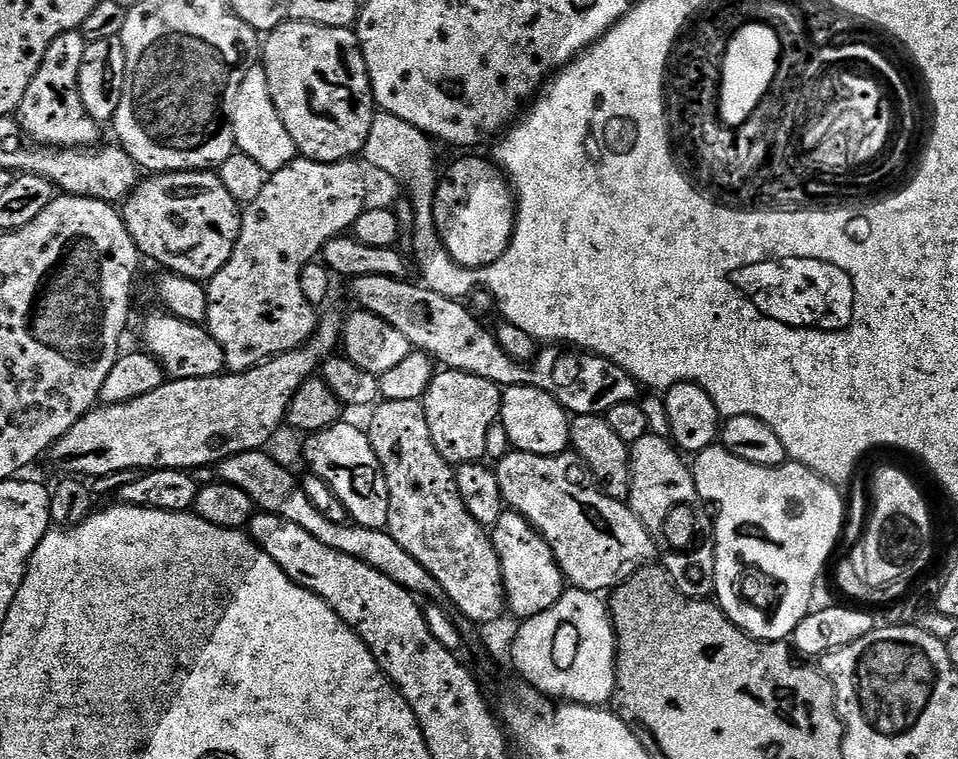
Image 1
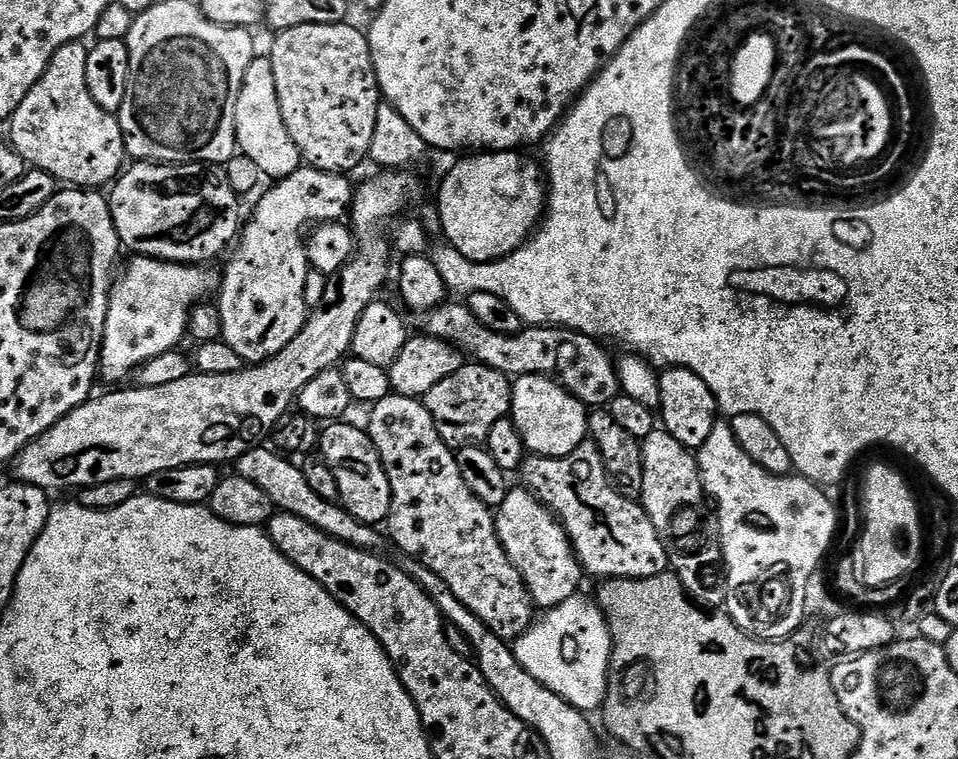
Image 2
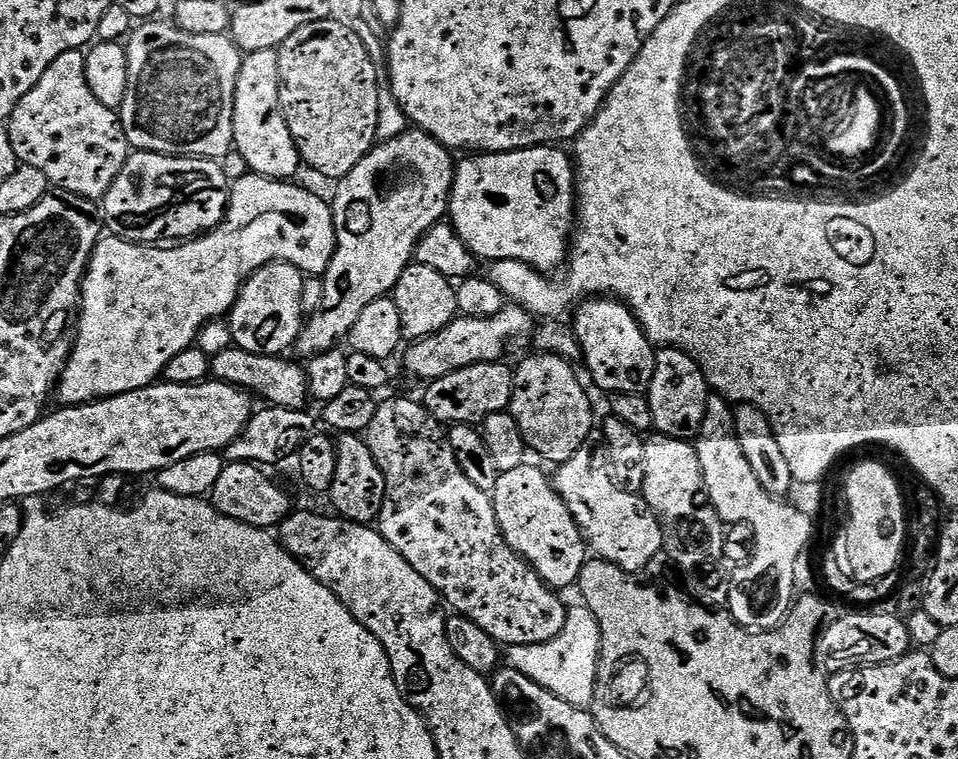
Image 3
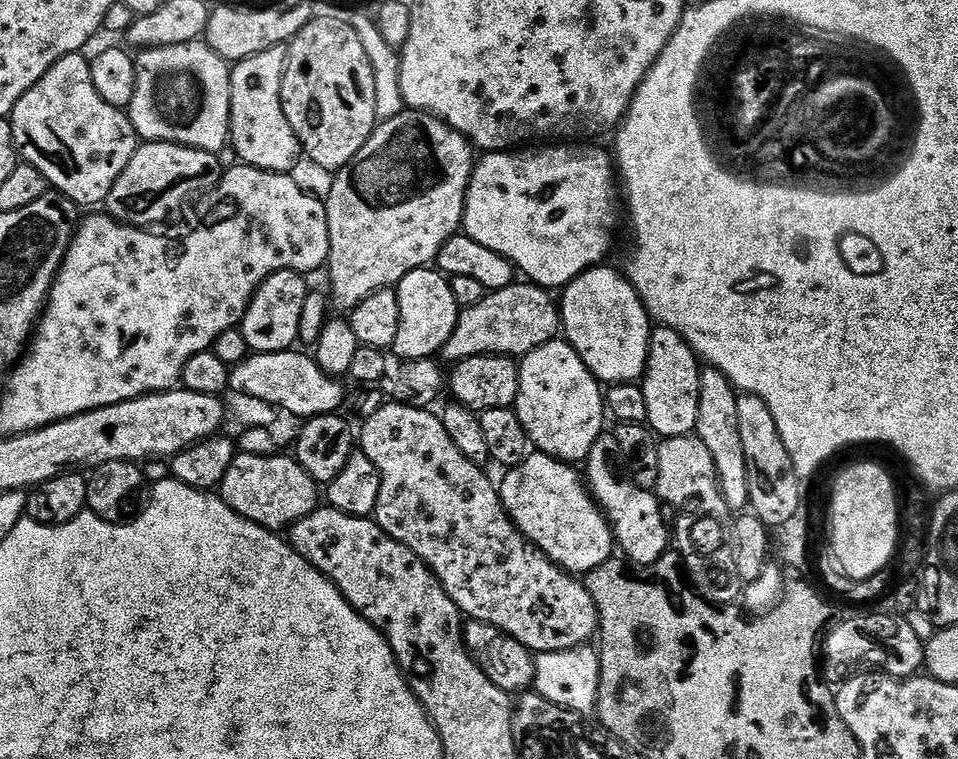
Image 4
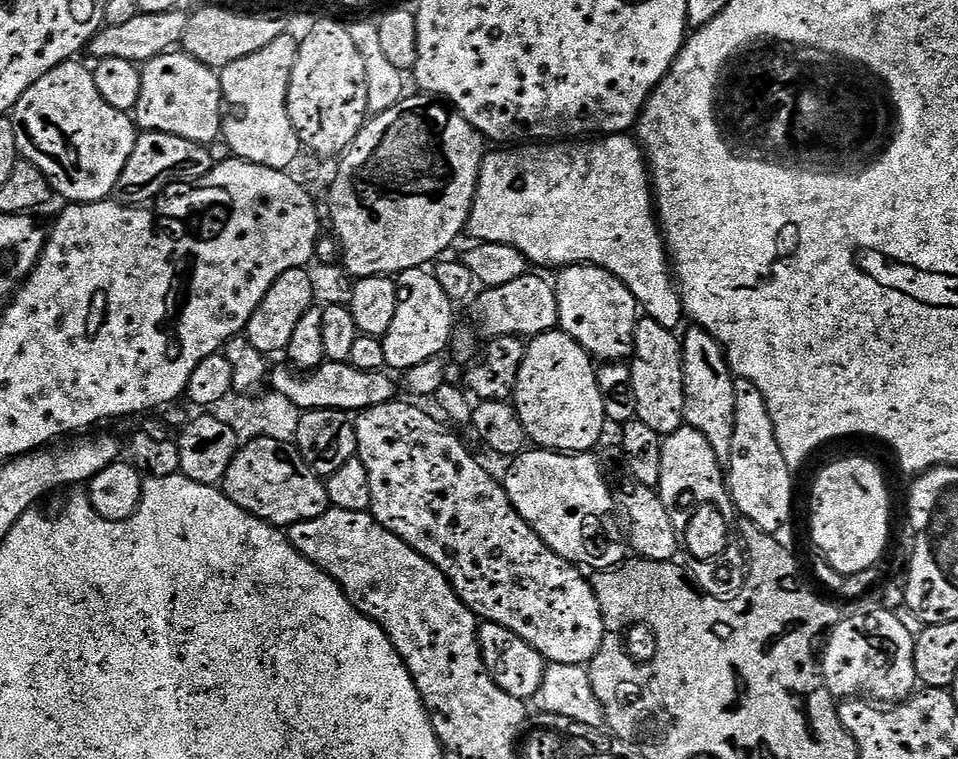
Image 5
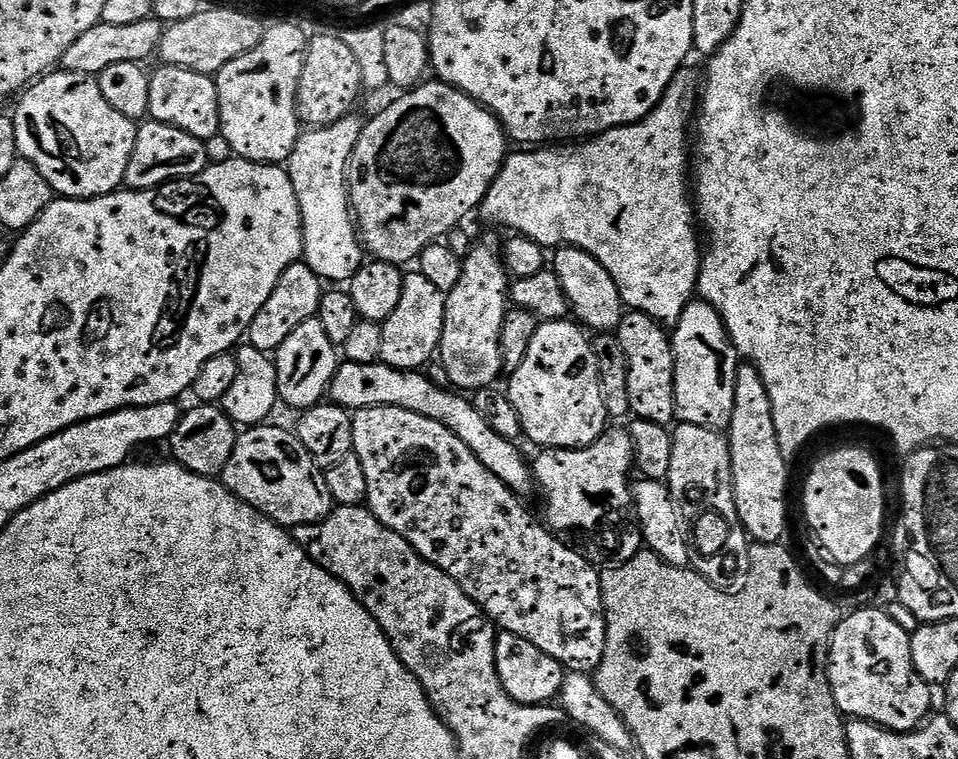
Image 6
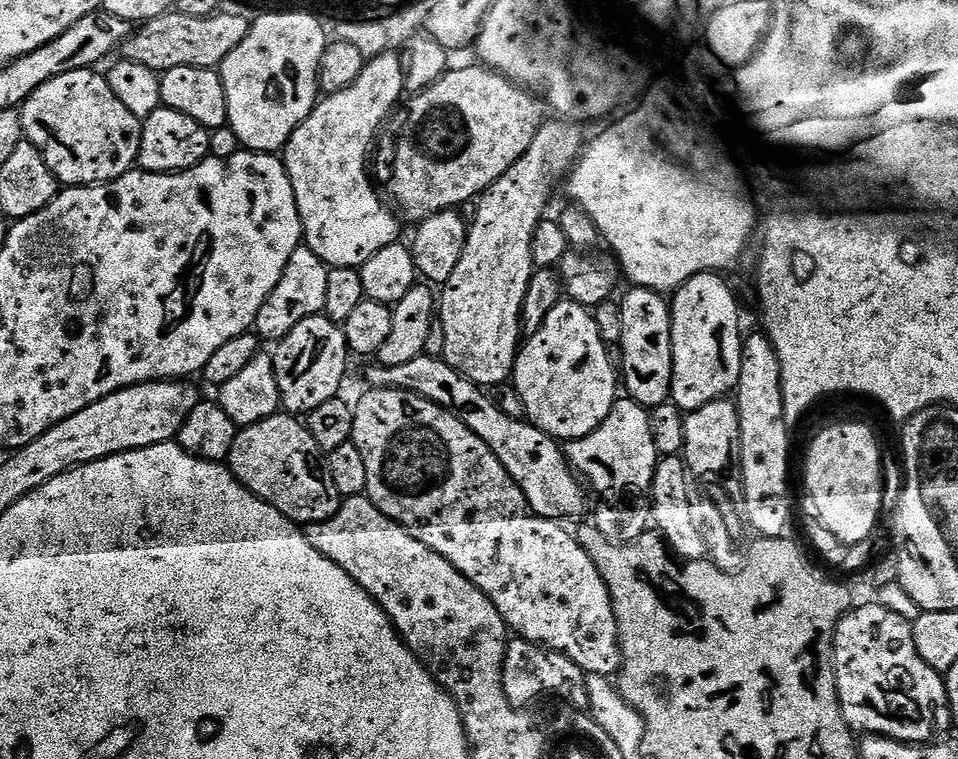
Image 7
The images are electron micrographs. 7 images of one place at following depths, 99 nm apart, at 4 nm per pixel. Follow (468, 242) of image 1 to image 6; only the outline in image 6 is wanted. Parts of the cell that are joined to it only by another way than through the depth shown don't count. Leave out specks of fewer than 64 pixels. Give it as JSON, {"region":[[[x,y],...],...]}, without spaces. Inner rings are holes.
{"region":[[[691,66],[681,68],[680,73],[670,82],[668,89],[664,91],[664,97],[660,105],[637,124],[627,124],[621,128],[611,128],[609,132],[601,132],[600,135],[585,139],[583,142],[573,143],[571,146],[540,146],[535,150],[516,150],[507,157],[500,172],[494,178],[490,190],[484,195],[478,209],[481,216],[488,224],[501,224],[509,228],[509,233],[525,236],[534,242],[538,242],[545,250],[556,250],[561,246],[578,248],[586,254],[593,256],[617,284],[623,303],[631,311],[644,312],[650,318],[654,318],[663,324],[665,329],[675,328],[678,318],[682,318],[682,310],[693,299],[698,288],[700,278],[700,262],[702,259],[702,236],[698,231],[698,212],[694,207],[693,197],[690,195],[690,136],[688,140],[688,123],[693,120],[698,112],[698,93],[702,88],[702,80],[696,77],[696,72]]]}

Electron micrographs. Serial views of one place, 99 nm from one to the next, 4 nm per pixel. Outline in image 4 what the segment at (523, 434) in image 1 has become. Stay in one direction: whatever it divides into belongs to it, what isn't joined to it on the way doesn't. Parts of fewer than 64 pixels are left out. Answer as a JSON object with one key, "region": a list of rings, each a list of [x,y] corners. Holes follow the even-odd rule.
{"region":[[[553,338],[538,345],[532,352],[523,355],[518,364],[520,377],[518,378],[518,394],[514,409],[517,418],[525,428],[525,434],[533,445],[537,444],[539,451],[546,456],[554,456],[565,462],[587,461],[590,450],[596,441],[601,439],[606,421],[606,396],[602,391],[600,381],[586,370],[586,366],[579,354],[564,338]]]}

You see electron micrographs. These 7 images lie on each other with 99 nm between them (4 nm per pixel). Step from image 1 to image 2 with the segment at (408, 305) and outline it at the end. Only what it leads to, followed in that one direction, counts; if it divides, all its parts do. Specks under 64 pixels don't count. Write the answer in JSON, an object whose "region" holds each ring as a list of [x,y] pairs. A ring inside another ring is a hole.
{"region":[[[445,302],[428,312],[419,313],[419,331],[425,336],[433,336],[434,339],[445,340],[460,353],[463,353],[469,361],[485,364],[490,370],[498,370],[503,376],[515,378],[517,376],[548,376],[557,384],[563,386],[574,398],[578,398],[585,406],[592,410],[603,409],[615,396],[621,395],[620,379],[616,374],[613,357],[608,357],[608,352],[603,348],[601,341],[594,336],[587,336],[581,332],[575,332],[569,328],[558,328],[547,324],[526,326],[518,334],[494,334],[470,314],[467,303],[451,304]]]}

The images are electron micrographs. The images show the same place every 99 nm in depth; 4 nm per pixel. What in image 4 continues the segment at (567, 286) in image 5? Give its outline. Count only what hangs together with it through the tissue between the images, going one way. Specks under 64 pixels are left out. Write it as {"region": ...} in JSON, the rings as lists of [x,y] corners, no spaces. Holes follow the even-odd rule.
{"region":[[[608,267],[588,269],[563,289],[558,304],[562,334],[601,385],[634,384],[648,364],[652,320],[627,277]]]}

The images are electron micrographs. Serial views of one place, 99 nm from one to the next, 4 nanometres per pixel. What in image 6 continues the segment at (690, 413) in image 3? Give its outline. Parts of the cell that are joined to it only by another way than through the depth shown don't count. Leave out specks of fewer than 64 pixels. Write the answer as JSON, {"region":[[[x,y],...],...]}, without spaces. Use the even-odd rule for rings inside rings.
{"region":[[[629,311],[621,318],[618,339],[628,363],[628,385],[633,417],[668,426],[676,420],[674,354],[672,341],[663,324],[644,312]]]}

